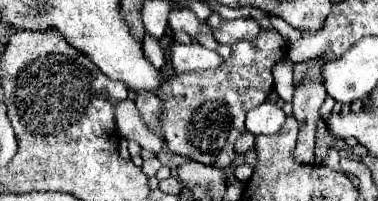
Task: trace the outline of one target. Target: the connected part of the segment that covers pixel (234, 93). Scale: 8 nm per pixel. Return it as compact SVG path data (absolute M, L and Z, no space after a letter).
M262 30L252 42L244 44L234 44L230 58L224 62L224 66L216 70L206 70L206 72L184 72L184 74L174 74L168 78L160 92L160 106L162 106L162 130L164 130L164 140L170 152L180 154L184 158L198 160L208 166L216 168L228 168L236 160L234 152L234 142L240 134L244 134L244 118L246 114L254 108L260 106L268 92L274 88L274 78L272 78L272 66L286 54L286 44L282 36L276 30Z

